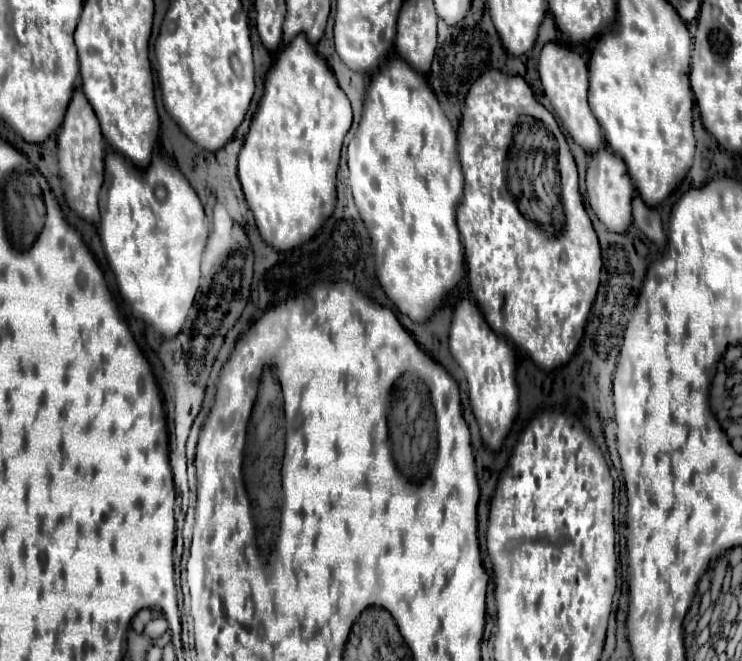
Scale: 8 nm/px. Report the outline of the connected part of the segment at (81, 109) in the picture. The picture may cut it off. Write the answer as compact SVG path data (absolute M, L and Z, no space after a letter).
M76 91L62 127L58 129L58 157L60 157L60 181L62 181L62 193L66 199L66 205L84 221L98 223L100 211L98 211L98 195L104 181L104 155L106 155L106 143L100 133L98 119L84 97L82 91Z

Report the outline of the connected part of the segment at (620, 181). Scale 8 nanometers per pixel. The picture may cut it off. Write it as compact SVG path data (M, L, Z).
M610 147L592 155L588 163L588 171L586 171L586 193L588 193L588 203L592 211L608 227L608 231L614 231L614 233L628 231L628 227L632 225L630 203L634 197L634 187L628 177L624 161L620 161L620 157L616 157L616 153L610 151Z

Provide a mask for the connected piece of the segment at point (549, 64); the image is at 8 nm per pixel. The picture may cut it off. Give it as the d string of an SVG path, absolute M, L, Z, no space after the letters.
M546 43L540 61L538 61L538 71L540 71L540 81L544 87L544 93L554 107L556 115L560 117L564 129L568 135L586 151L586 153L596 153L602 147L602 129L594 117L594 113L588 107L588 65L580 57L578 51L570 47L562 47L558 43Z

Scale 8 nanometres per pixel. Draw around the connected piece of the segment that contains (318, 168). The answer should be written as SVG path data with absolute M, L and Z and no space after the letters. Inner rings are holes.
M296 37L278 57L276 65L270 69L266 81L264 81L264 95L262 95L262 101L260 101L260 107L252 119L252 125L250 125L250 131L246 135L246 141L240 149L240 155L238 155L238 179L242 183L242 191L244 191L244 197L246 197L246 203L250 207L250 211L254 213L254 219L256 219L256 227L260 231L260 237L270 245L274 247L276 251L290 251L306 241L310 241L316 231L330 219L330 215L334 213L334 205L336 205L336 169L338 169L338 161L340 161L340 151L342 151L342 141L344 141L344 135L348 133L352 125L352 109L350 109L350 101L346 97L346 93L338 87L336 83L336 77L332 75L332 71L328 69L328 65L316 55L316 51L312 49L312 45L306 41L306 37Z

